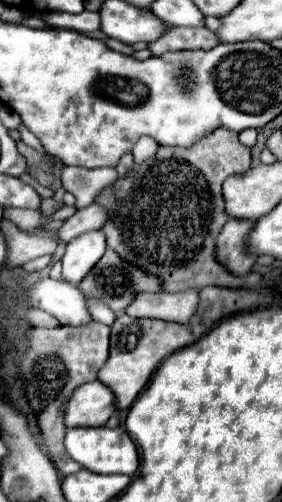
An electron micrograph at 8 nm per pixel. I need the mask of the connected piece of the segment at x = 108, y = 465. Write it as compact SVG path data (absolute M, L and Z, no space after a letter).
M72 427L66 431L64 439L68 455L78 461L84 469L94 473L122 473L134 475L138 469L138 451L128 433L122 427L108 429L108 427Z

